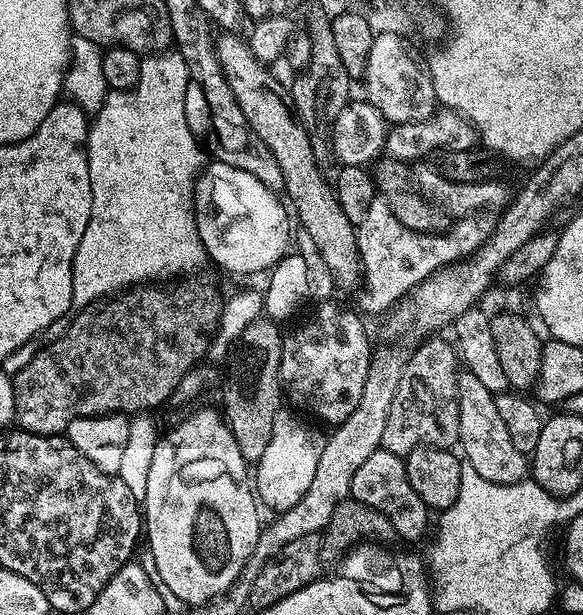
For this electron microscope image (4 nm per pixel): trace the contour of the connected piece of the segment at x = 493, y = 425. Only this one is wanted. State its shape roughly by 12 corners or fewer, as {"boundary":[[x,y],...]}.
{"boundary":[[472,371],[457,375],[458,441],[482,478],[513,484],[530,472]]}

